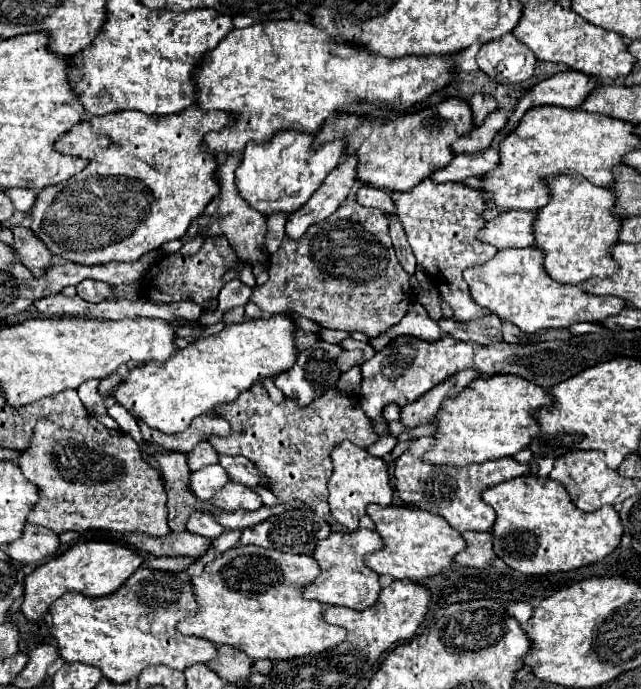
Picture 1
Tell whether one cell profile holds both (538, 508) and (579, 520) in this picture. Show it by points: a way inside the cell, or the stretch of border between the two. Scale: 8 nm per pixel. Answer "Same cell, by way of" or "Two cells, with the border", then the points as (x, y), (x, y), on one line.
Same cell, by way of (543, 519)

